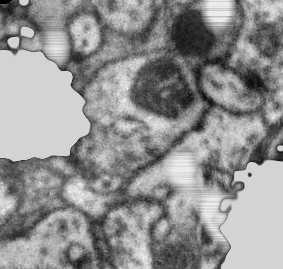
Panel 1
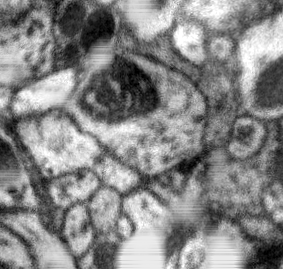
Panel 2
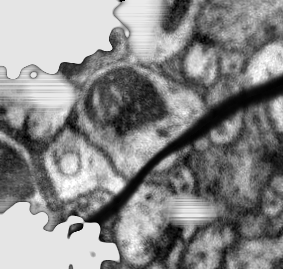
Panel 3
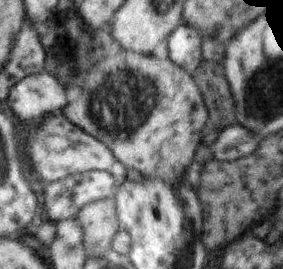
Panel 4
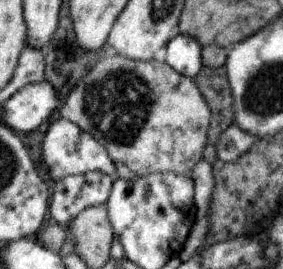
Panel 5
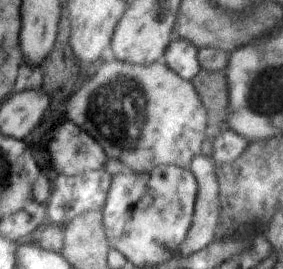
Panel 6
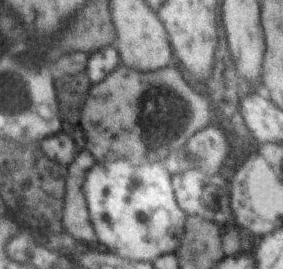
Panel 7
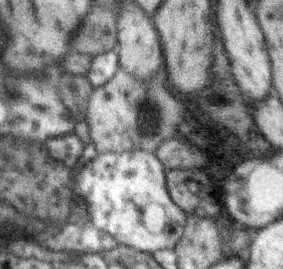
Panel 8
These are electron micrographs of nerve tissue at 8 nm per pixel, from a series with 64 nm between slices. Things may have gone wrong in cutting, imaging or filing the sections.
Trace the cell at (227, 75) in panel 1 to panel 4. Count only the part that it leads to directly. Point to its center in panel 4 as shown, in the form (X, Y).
(37, 94)

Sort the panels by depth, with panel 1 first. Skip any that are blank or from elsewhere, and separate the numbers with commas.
1, 2, 3, 4, 5, 6, 7, 8

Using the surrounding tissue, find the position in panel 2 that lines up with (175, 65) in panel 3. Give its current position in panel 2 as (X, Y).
(161, 49)

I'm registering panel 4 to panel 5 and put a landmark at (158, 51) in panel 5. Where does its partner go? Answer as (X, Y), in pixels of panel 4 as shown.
(160, 48)

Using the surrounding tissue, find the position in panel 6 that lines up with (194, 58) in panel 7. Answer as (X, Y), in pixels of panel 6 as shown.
(88, 58)

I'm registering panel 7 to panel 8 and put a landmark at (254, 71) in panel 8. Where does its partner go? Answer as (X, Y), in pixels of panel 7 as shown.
(250, 74)

